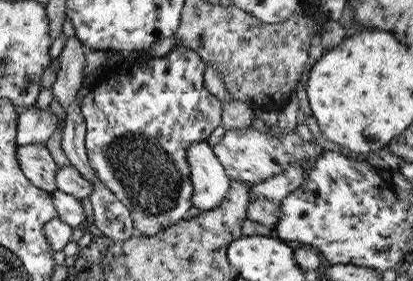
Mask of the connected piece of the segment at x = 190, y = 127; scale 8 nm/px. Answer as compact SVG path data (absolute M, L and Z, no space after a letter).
M175 46L166 55L156 54L153 59L149 59L145 63L144 61L135 63L133 67L129 67L123 73L114 73L113 71L106 73L100 80L93 82L89 93L85 98L79 100L80 112L82 113L86 129L84 133L84 148L86 149L87 162L91 169L93 169L97 179L128 209L132 219L132 226L137 235L155 235L163 228L173 225L176 221L185 219L185 213L192 206L190 202L192 183L189 177L189 166L187 166L187 160L185 160L185 148L190 143L205 141L211 131L220 125L222 112L220 101L217 100L217 97L208 93L203 84L203 71L205 67L199 54L182 46Z

